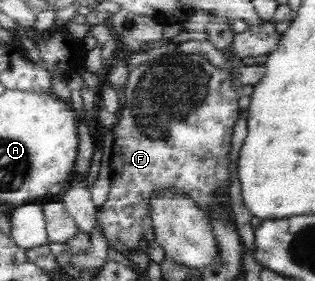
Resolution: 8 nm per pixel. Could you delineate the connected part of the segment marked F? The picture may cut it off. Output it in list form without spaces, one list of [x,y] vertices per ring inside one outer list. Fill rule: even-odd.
[[[180,50],[145,59],[140,65],[134,66],[129,72],[129,79],[124,91],[122,106],[118,113],[119,117],[110,135],[116,139],[111,162],[110,192],[108,193],[108,200],[106,200],[99,210],[99,213],[97,213],[97,224],[104,229],[109,244],[114,244],[115,248],[121,251],[121,253],[122,250],[128,249],[140,252],[137,251],[139,250],[139,242],[154,241],[152,238],[152,229],[150,229],[150,221],[148,221],[148,196],[150,196],[152,188],[158,188],[158,186],[181,188],[192,200],[195,200],[200,205],[200,208],[203,208],[205,211],[208,210],[208,204],[210,204],[210,200],[212,200],[212,192],[216,190],[216,182],[223,182],[223,184],[228,183],[228,154],[230,151],[232,128],[239,118],[238,99],[240,97],[240,94],[232,89],[230,77],[226,75],[224,69],[219,69],[216,65],[212,65],[208,59],[201,55],[188,55],[188,53],[182,53]]]

